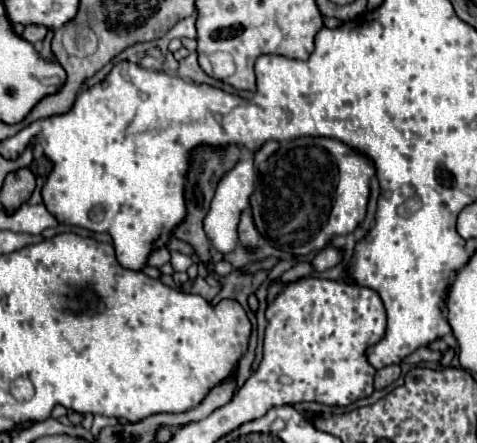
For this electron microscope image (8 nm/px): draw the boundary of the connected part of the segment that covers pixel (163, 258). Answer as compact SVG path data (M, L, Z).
M160 247L156 251L152 251L152 255L148 257L148 265L150 267L162 267L170 261L170 251L166 247Z

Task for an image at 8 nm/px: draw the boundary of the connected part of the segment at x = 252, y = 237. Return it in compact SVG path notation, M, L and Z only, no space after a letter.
M242 211L240 225L238 225L238 235L240 235L242 245L256 247L256 243L258 243L258 231L256 231L256 227L252 223L252 213L250 211Z

